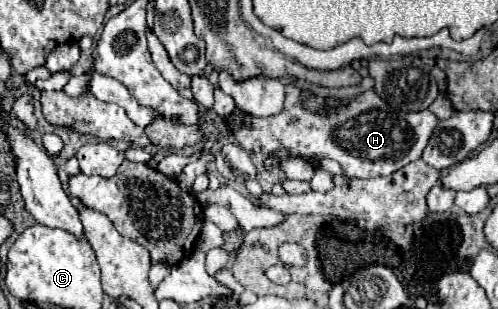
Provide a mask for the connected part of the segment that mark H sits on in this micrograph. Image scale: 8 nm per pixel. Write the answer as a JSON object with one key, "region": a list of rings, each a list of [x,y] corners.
{"region":[[[288,85],[286,89],[288,97],[284,101],[284,109],[278,115],[266,119],[252,117],[250,129],[234,131],[238,143],[246,151],[274,153],[276,149],[288,149],[292,155],[328,157],[342,165],[346,177],[370,179],[390,175],[400,167],[420,159],[438,123],[438,117],[432,111],[402,113],[392,109],[378,97],[374,89],[350,101],[348,109],[340,109],[336,113],[312,113],[304,107],[304,101],[308,99],[306,93],[294,85]]]}

